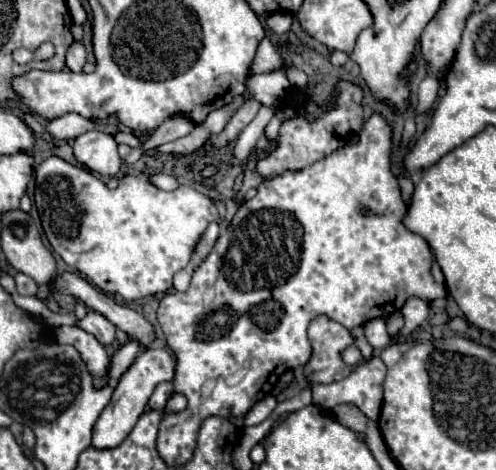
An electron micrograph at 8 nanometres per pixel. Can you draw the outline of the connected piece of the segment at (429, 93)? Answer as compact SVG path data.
M427 75L418 87L417 114L428 113L434 104L439 89L439 81L435 76Z

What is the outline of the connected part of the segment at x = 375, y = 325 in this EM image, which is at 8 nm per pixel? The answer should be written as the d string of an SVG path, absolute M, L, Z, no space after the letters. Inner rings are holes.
M382 319L368 321L364 325L364 329L366 329L366 335L372 341L374 349L384 349L390 343L390 337L388 337L388 331L386 331L386 323ZM376 339L380 339L380 341L376 341Z

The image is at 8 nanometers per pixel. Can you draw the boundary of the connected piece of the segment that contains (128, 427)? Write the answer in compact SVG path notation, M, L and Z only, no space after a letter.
M152 347L142 351L136 361L128 367L128 371L120 377L110 403L104 407L104 411L100 413L94 431L92 431L92 447L96 449L114 449L118 447L128 433L132 431L132 427L136 425L138 417L144 413L144 407L148 405L148 399L154 391L154 387L162 381L172 381L174 377L174 359L170 357L168 349L164 347Z

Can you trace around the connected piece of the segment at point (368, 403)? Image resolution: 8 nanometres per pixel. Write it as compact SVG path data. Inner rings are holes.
M370 357L354 371L330 385L312 385L312 403L320 409L332 409L340 403L356 405L368 419L376 421L382 407L382 383L386 367L380 357ZM334 387L334 389L332 389Z

